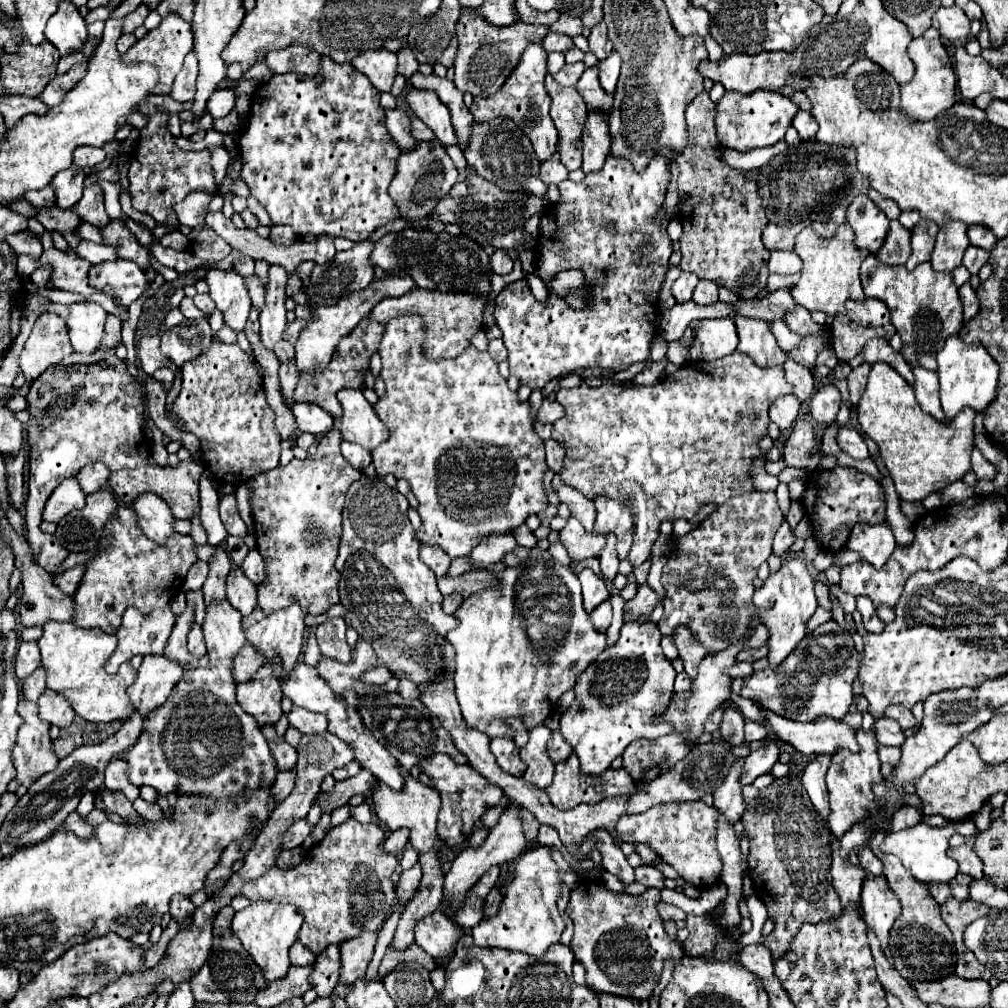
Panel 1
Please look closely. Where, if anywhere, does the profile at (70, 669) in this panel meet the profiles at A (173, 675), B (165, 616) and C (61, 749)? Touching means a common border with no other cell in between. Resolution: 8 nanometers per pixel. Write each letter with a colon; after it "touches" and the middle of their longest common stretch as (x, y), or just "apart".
A: touches (128, 695)
B: touches (110, 656)
C: touches (96, 722)

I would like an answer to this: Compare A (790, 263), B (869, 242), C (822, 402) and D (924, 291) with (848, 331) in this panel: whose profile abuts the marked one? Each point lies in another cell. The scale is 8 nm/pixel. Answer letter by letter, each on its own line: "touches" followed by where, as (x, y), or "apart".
A: apart
B: apart
C: apart
D: touches (887, 309)

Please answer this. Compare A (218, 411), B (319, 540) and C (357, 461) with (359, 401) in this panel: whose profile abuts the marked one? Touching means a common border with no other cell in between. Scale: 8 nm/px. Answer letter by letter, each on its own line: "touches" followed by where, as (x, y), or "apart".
A: apart
B: touches (339, 432)
C: touches (357, 444)

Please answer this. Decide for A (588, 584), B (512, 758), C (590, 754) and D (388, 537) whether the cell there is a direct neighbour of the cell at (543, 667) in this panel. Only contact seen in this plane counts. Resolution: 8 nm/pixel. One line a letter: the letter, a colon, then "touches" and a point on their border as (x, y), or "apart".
A: touches (582, 595)
B: touches (501, 736)
C: touches (588, 666)
D: touches (453, 628)

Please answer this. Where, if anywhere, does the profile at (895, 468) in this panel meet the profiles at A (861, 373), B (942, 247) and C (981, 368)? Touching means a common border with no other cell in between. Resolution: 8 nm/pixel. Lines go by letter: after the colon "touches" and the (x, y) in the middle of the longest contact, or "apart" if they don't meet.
A: touches (865, 385)
B: apart
C: touches (965, 408)

